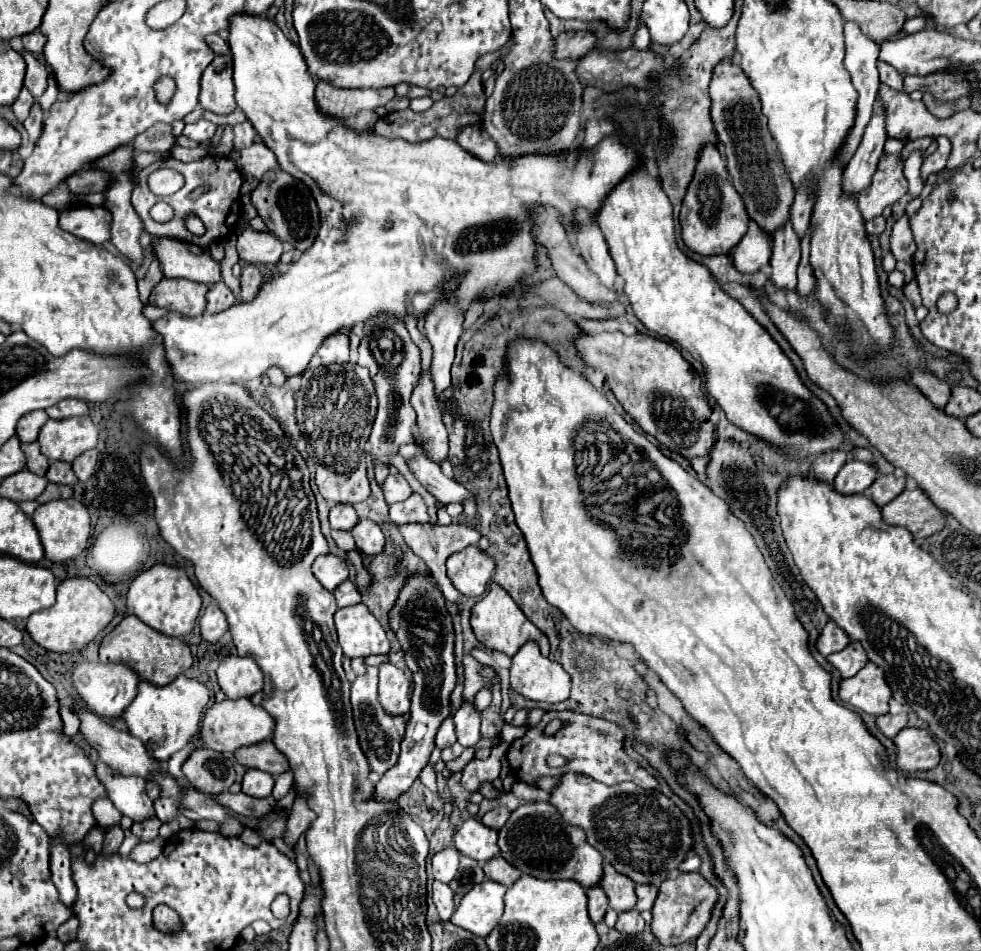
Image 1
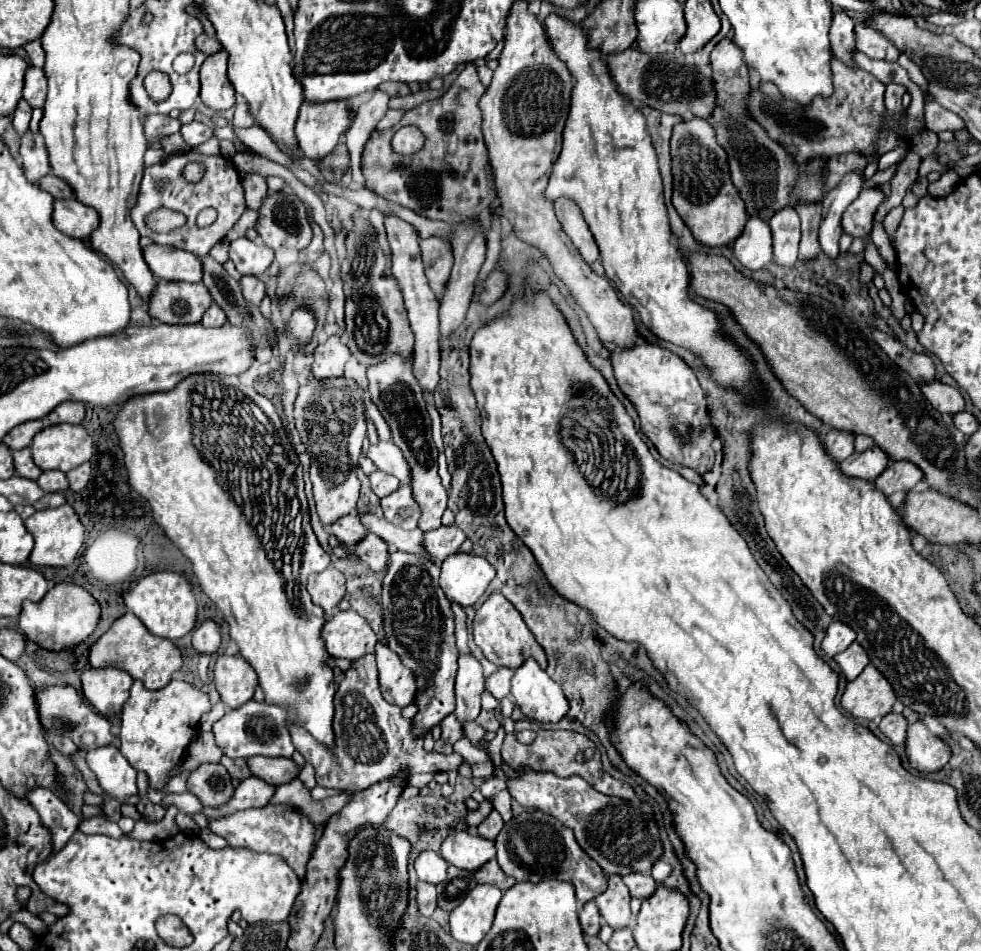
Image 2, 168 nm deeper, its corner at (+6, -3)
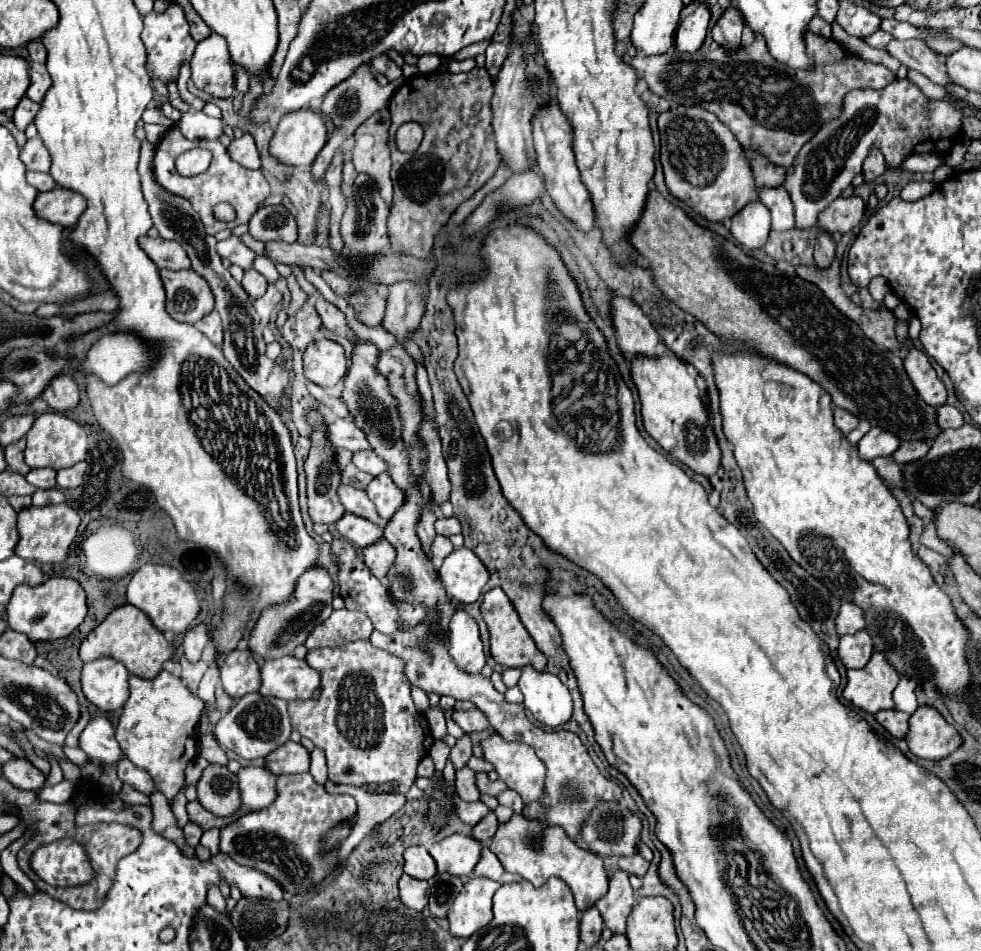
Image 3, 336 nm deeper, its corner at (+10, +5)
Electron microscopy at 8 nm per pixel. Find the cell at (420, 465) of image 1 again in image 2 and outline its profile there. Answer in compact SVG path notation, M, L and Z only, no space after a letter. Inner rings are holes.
M378 441L376 445L370 445L364 455L372 459L380 471L398 477L400 483L410 483L410 467L402 457L402 451L392 441Z

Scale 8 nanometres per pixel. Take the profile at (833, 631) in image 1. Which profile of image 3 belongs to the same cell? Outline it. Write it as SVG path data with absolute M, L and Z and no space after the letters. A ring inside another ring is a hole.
M844 603L840 607L838 617L836 617L836 633L838 633L838 637L842 637L846 633L856 633L860 629L864 629L862 611L858 611L858 607L854 607L854 603Z

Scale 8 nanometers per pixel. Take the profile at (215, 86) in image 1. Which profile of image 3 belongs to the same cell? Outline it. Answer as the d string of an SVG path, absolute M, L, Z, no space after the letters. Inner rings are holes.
M212 33L200 41L190 61L192 81L198 89L212 97L232 97L234 93L234 63L230 61L226 41Z

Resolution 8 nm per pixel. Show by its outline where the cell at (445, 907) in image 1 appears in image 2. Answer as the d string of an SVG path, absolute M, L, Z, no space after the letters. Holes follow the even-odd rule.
M418 881L416 883L416 891L418 891L418 911L424 915L424 917L430 917L432 911L436 909L436 889L432 883L424 883L424 881Z

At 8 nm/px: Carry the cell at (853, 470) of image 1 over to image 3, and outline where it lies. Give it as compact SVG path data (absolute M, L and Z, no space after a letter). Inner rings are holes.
M872 427L856 445L862 461L874 461L876 457L890 457L900 447L900 439L882 431L880 427Z

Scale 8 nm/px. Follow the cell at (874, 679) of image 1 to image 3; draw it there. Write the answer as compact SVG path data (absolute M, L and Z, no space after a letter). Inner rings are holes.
M874 653L866 667L848 671L846 677L848 685L842 691L842 697L854 707L868 713L878 713L882 709L894 707L892 691L896 689L900 677L894 667L886 663L884 655Z

